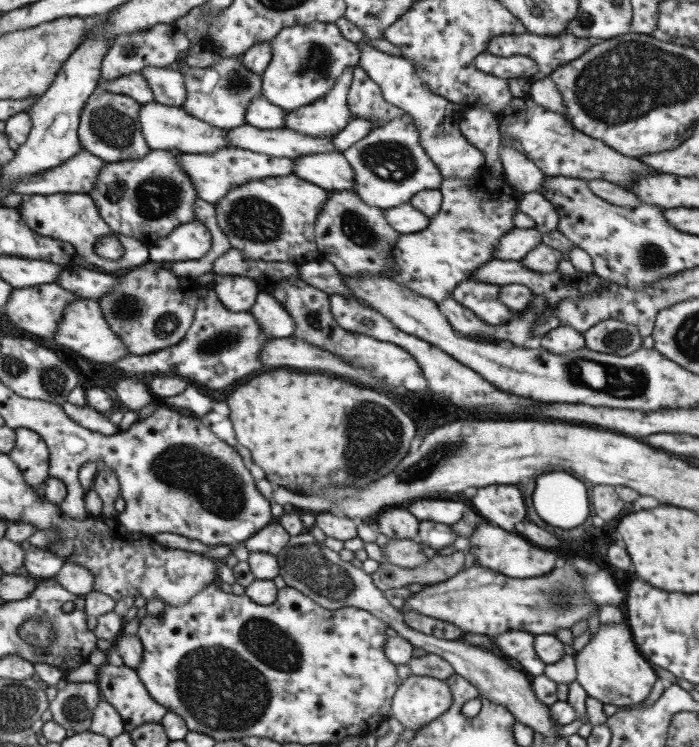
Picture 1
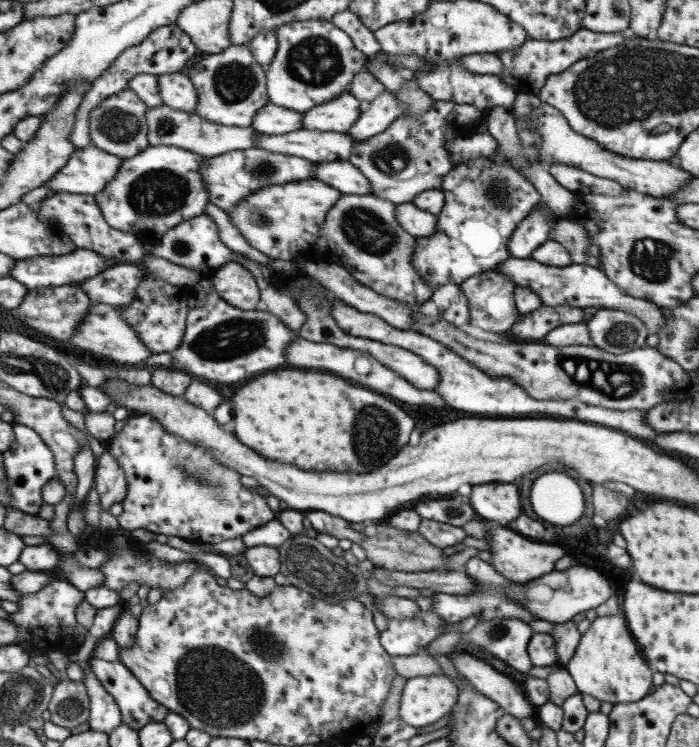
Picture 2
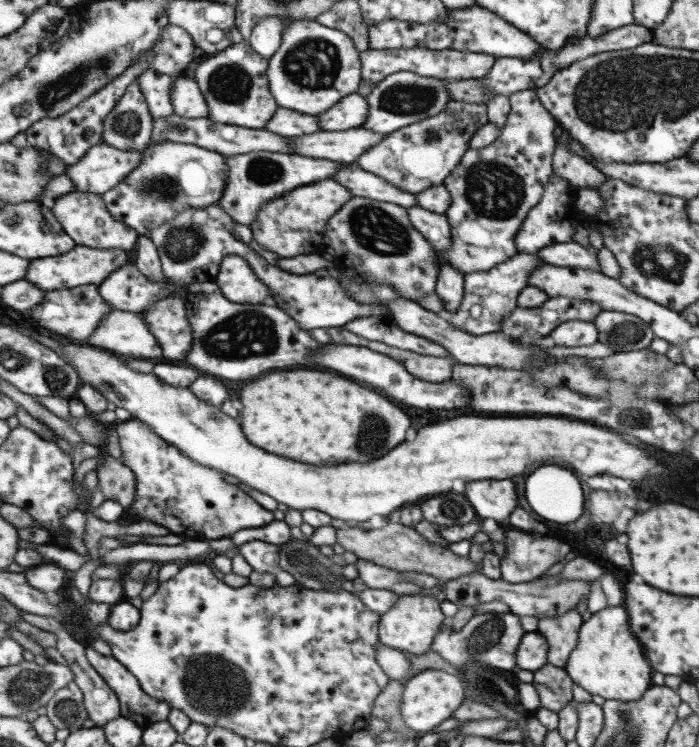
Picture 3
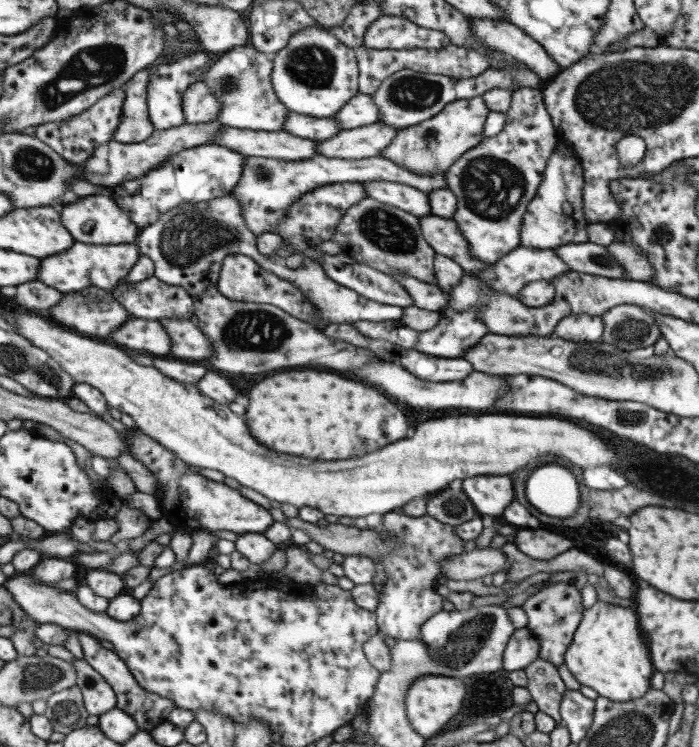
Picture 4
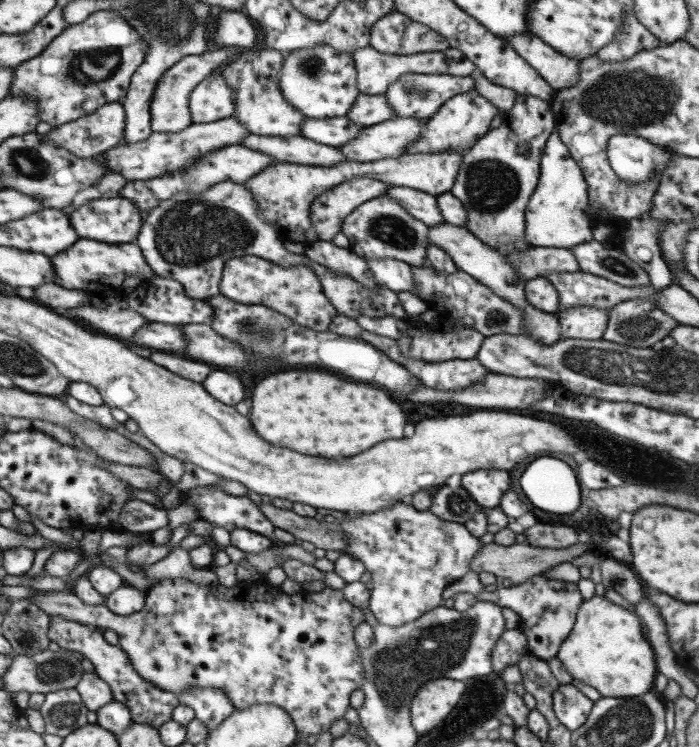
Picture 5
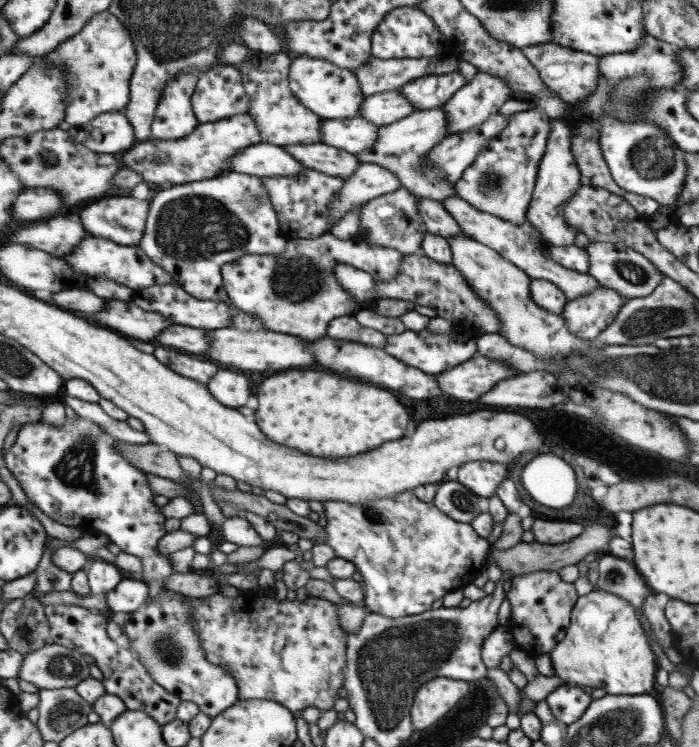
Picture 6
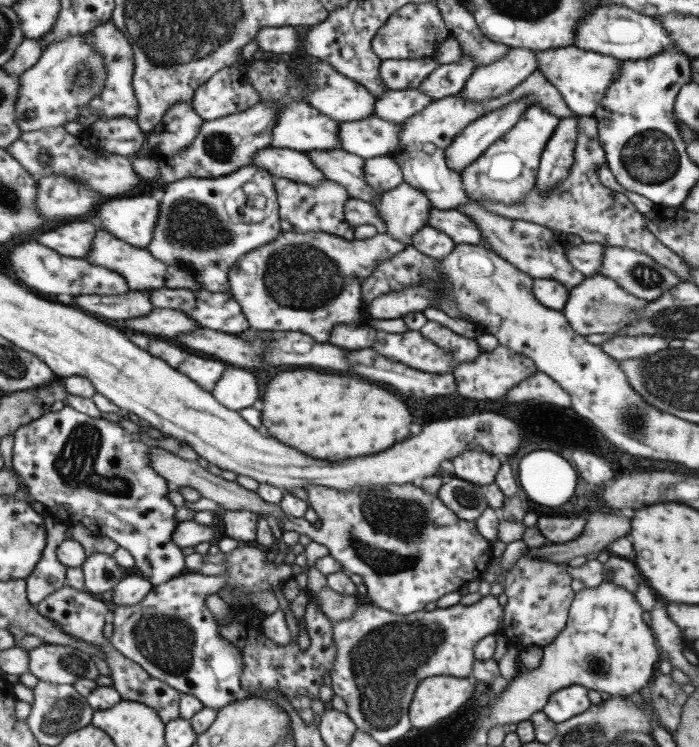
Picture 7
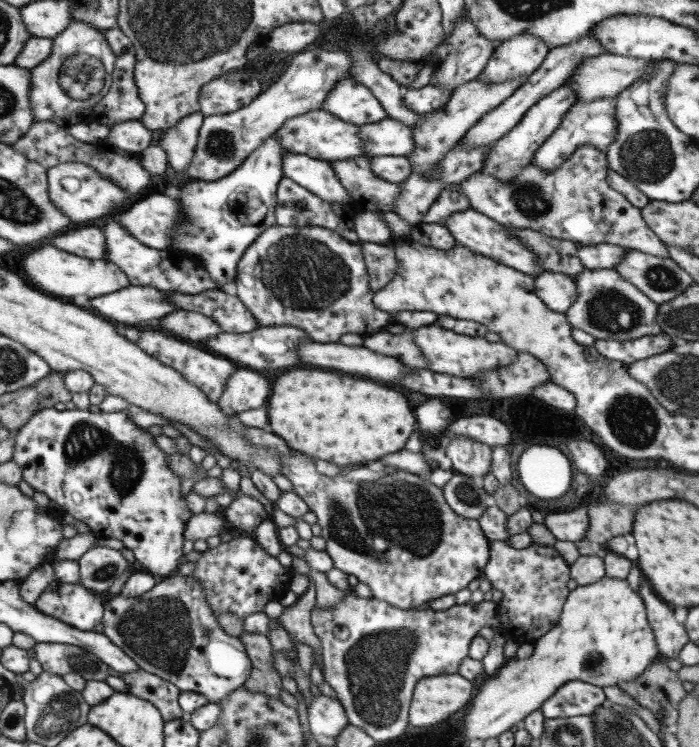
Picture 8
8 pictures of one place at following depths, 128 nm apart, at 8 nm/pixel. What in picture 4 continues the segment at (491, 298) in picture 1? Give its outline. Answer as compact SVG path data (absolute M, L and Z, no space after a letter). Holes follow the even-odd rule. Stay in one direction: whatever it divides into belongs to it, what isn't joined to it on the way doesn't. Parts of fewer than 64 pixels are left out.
M518 245L518 248L510 250L510 252L498 259L486 271L480 275L472 275L478 277L482 284L487 288L494 289L494 292L506 293L511 297L518 296L518 292L522 290L529 282L539 280L550 280L558 275L568 273L571 269L556 254L554 249L531 249L527 246ZM447 307L438 325L418 335L413 349L436 358L462 358L486 333L488 328L480 318L480 310L470 308L466 312L456 312Z

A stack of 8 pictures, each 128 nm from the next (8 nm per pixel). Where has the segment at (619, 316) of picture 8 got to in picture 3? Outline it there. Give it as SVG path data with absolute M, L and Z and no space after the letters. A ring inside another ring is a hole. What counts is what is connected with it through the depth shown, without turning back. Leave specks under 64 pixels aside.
M571 320L558 325L549 336L560 346L590 346L598 342L598 329L594 321Z

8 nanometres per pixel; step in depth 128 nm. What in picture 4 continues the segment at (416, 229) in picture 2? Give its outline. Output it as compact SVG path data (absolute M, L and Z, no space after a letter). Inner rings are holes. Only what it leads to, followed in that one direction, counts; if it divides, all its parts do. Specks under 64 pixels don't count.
M428 214L419 221L422 234L435 253L454 259L465 274L478 276L492 266L470 255L470 245L454 219Z

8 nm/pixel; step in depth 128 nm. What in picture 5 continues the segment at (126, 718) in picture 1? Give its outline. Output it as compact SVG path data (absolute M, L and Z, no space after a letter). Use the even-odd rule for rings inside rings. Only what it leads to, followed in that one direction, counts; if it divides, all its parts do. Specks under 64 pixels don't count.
M51 616L49 625L49 641L55 642L66 651L79 652L90 660L94 665L94 674L108 684L114 700L122 702L130 709L132 721L158 729L165 722L172 720L172 712L180 704L178 696L155 686L152 682L144 681L130 664L127 653L118 645L112 646L106 642L103 631L62 616Z

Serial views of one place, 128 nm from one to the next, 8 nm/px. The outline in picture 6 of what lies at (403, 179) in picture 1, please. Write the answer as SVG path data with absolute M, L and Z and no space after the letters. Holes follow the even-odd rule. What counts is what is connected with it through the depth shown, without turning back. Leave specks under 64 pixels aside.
M478 71L476 77L457 90L450 100L447 100L442 106L446 111L446 121L448 121L446 138L454 136L454 134L461 134L466 130L476 129L478 125L490 118L490 116L500 113L502 104L509 99L513 94L506 79L500 79L496 75L490 73L482 73Z

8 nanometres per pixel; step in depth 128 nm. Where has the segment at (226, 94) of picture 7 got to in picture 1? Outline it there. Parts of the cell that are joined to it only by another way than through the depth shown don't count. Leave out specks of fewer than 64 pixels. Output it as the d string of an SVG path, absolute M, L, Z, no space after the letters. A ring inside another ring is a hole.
M148 66L141 73L146 77L156 102L171 107L182 107L188 94L182 73L156 66Z

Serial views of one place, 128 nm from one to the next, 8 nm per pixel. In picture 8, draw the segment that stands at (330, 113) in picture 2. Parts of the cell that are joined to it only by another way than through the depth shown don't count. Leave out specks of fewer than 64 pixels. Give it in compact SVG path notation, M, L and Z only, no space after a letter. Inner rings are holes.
M428 84L420 89L404 88L402 99L406 107L422 115L434 110L442 110L442 106L446 106L446 102L450 100L451 92L448 87Z

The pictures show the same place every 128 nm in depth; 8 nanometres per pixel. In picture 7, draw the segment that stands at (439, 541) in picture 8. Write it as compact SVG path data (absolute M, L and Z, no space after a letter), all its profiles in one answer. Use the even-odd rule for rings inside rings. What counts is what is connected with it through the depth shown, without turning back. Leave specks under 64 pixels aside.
M412 484L412 486L402 486L402 490L388 490L388 488L398 488L398 486L372 486L372 488L370 488L370 486L354 486L354 489L346 492L340 492L340 490L334 490L334 488L326 486L306 486L306 492L308 492L307 503L310 508L316 511L322 525L318 530L314 530L312 526L308 526L308 528L296 526L296 532L298 532L299 535L306 534L310 536L310 540L318 542L318 544L324 544L324 546L328 548L329 554L338 560L345 572L348 574L358 574L358 576L362 577L363 584L367 588L365 600L372 602L372 604L390 613L402 615L417 613L420 610L424 610L424 606L428 604L428 602L437 601L449 592L459 591L474 579L481 579L489 564L491 564L491 561L494 559L494 556L490 546L492 542L486 540L486 538L480 534L480 531L476 528L475 521L458 518L458 515L454 513L452 509L442 503L442 499L440 499L437 494L430 494L428 491L422 489L422 487Z

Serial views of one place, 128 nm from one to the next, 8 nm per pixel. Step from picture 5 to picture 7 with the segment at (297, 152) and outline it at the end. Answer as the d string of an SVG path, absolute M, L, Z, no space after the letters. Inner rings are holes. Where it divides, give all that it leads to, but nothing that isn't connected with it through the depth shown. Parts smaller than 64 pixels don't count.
M342 149L306 154L327 180L339 184L347 198L374 203L382 197L383 192L368 185L364 179L364 159Z

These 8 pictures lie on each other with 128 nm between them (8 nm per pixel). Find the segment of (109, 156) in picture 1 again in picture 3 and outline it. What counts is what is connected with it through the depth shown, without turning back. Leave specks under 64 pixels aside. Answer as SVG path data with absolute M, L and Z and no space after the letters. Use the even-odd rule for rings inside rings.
M134 79L126 92L104 118L103 143L117 150L140 150L149 147L153 132L153 116L144 95Z

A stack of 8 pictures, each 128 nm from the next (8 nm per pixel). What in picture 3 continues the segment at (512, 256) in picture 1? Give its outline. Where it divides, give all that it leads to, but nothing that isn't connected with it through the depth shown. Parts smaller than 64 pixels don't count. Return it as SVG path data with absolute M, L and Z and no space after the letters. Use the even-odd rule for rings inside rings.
M552 175L544 185L542 199L536 207L532 207L524 222L516 234L516 249L519 253L537 253L546 246L553 244L572 242L572 236L576 234L576 226L582 226L584 220L582 212L575 207L577 190L572 185L558 177Z

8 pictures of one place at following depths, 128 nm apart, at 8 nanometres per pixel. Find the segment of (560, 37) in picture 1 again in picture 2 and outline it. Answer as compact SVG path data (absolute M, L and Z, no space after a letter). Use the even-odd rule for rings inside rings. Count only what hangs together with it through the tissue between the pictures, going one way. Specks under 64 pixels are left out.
M582 28L572 34L572 36L556 41L539 41L529 38L518 50L497 53L500 60L502 60L502 64L504 64L502 73L497 76L506 84L507 90L513 94L519 95L525 92L526 94L537 95L549 76L560 74L560 72L566 70L573 62L593 56L600 50L620 46L622 42L628 42L628 38L632 36L636 37L629 30L597 33Z

